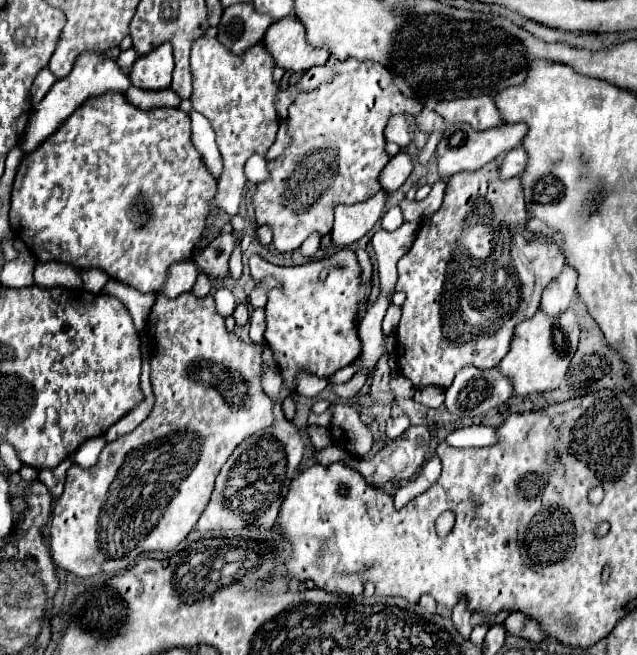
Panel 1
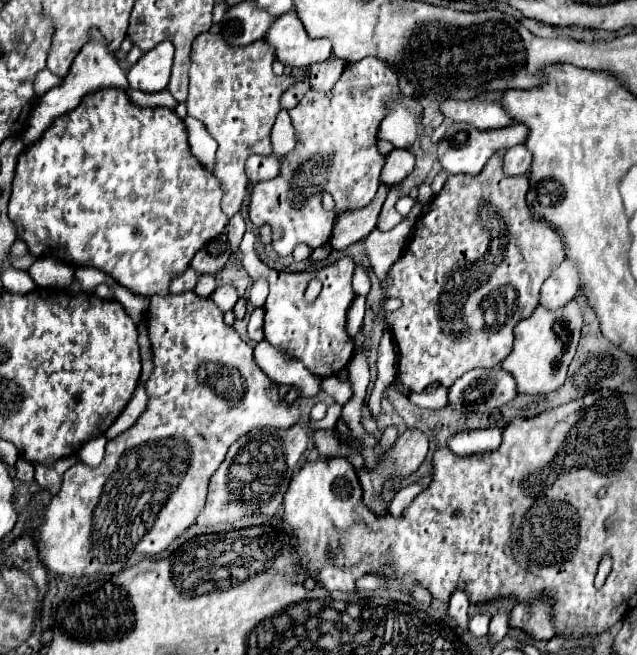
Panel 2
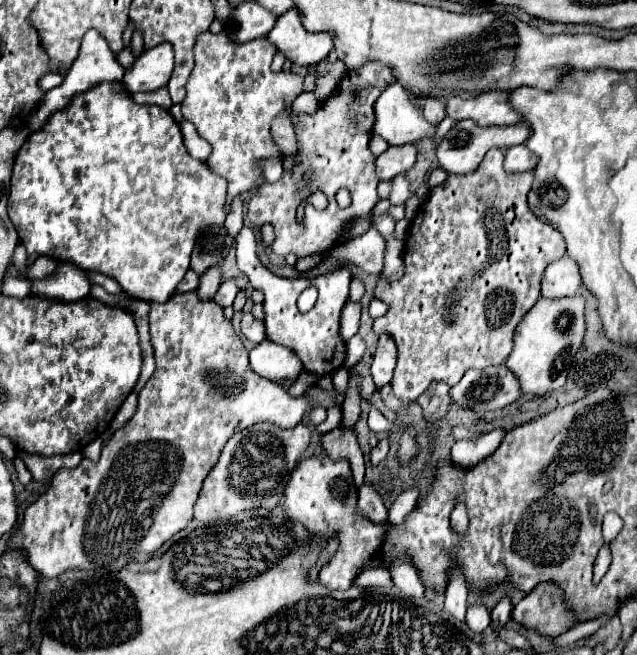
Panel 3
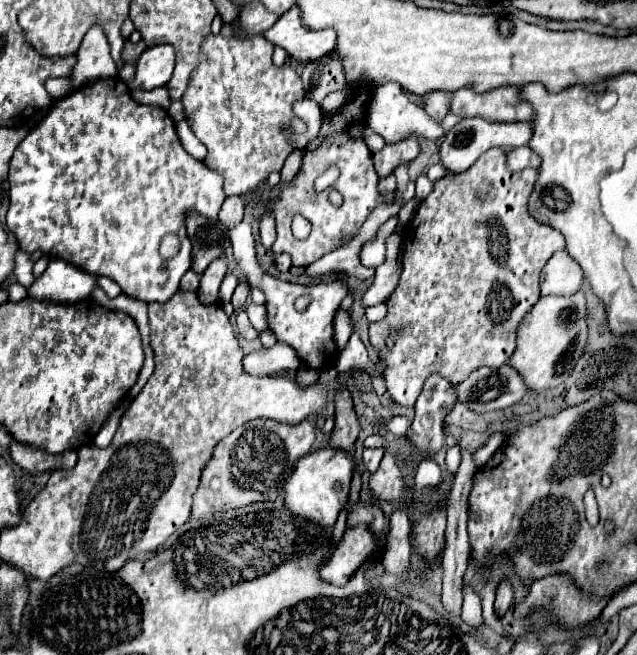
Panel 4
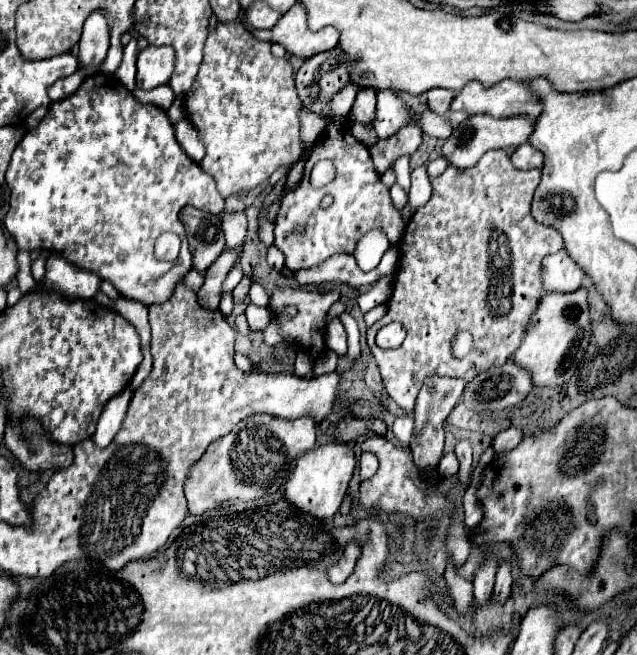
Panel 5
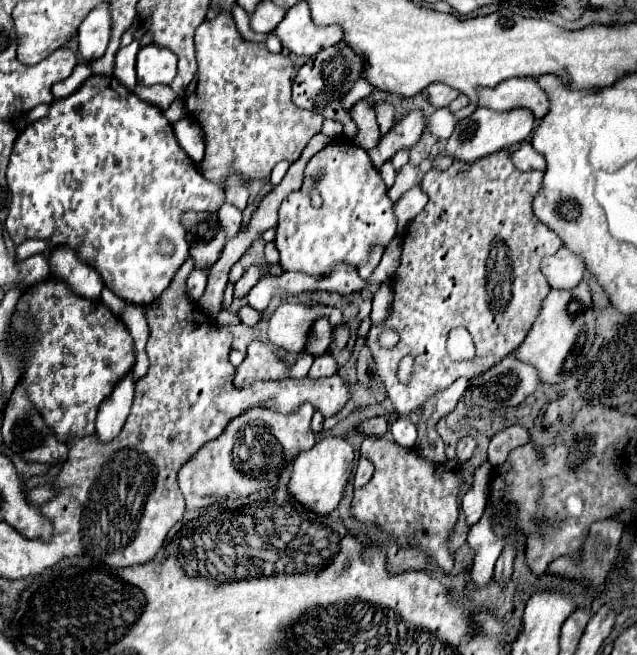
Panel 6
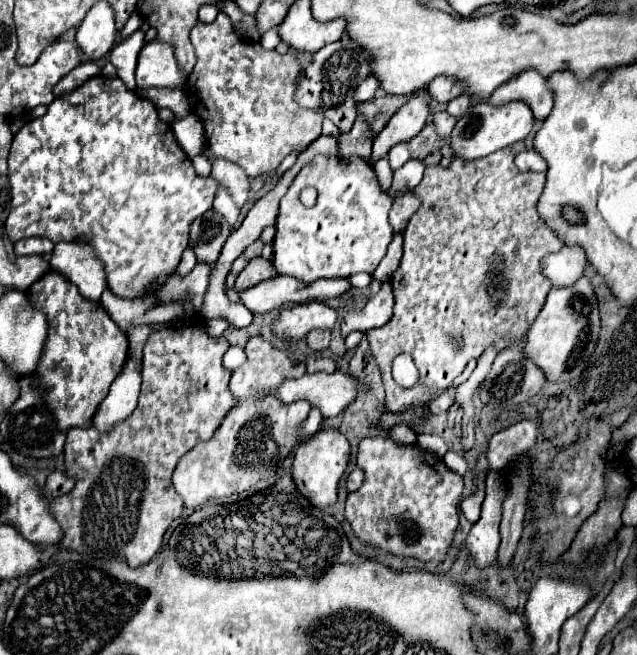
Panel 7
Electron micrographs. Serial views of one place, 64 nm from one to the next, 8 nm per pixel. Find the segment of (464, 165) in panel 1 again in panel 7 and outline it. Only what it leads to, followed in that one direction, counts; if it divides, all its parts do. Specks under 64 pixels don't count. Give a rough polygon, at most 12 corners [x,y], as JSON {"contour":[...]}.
{"contour":[[480,100],[456,122],[450,146],[478,160],[530,134],[520,100]]}

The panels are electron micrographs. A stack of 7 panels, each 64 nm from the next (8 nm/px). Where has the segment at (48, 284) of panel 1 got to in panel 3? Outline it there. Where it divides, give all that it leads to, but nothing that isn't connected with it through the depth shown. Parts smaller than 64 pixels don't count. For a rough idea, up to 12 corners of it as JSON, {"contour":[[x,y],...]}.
{"contour":[[39,256],[31,268],[34,280],[44,279],[56,270],[56,260]]}

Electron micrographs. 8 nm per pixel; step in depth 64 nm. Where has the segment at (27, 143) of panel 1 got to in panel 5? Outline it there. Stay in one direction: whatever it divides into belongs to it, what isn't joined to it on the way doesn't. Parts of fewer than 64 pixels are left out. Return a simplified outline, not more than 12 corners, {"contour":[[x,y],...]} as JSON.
{"contour":[[102,12],[84,22],[80,66],[94,74],[106,58],[110,28]]}

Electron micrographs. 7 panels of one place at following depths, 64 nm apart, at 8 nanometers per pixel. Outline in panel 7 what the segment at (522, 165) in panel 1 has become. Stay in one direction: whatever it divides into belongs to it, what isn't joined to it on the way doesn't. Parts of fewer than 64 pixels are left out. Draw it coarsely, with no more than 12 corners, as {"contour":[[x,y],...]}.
{"contour":[[536,150],[516,156],[518,170],[546,172],[548,164]]}

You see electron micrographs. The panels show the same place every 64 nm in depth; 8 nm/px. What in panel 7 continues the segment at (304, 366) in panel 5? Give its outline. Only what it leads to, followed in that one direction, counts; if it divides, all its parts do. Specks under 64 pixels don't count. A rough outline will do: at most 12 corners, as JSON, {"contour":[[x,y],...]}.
{"contour":[[246,342],[234,408],[174,470],[186,508],[274,476],[300,442],[306,400],[286,348]]}

